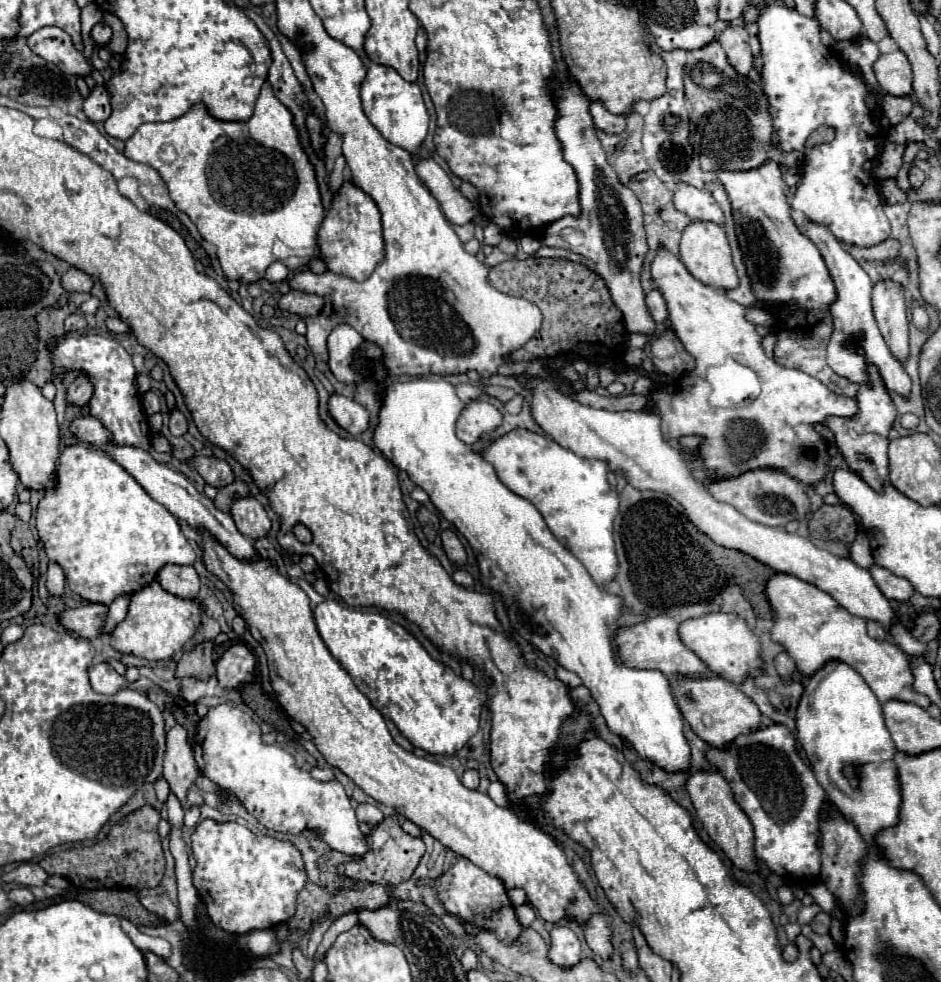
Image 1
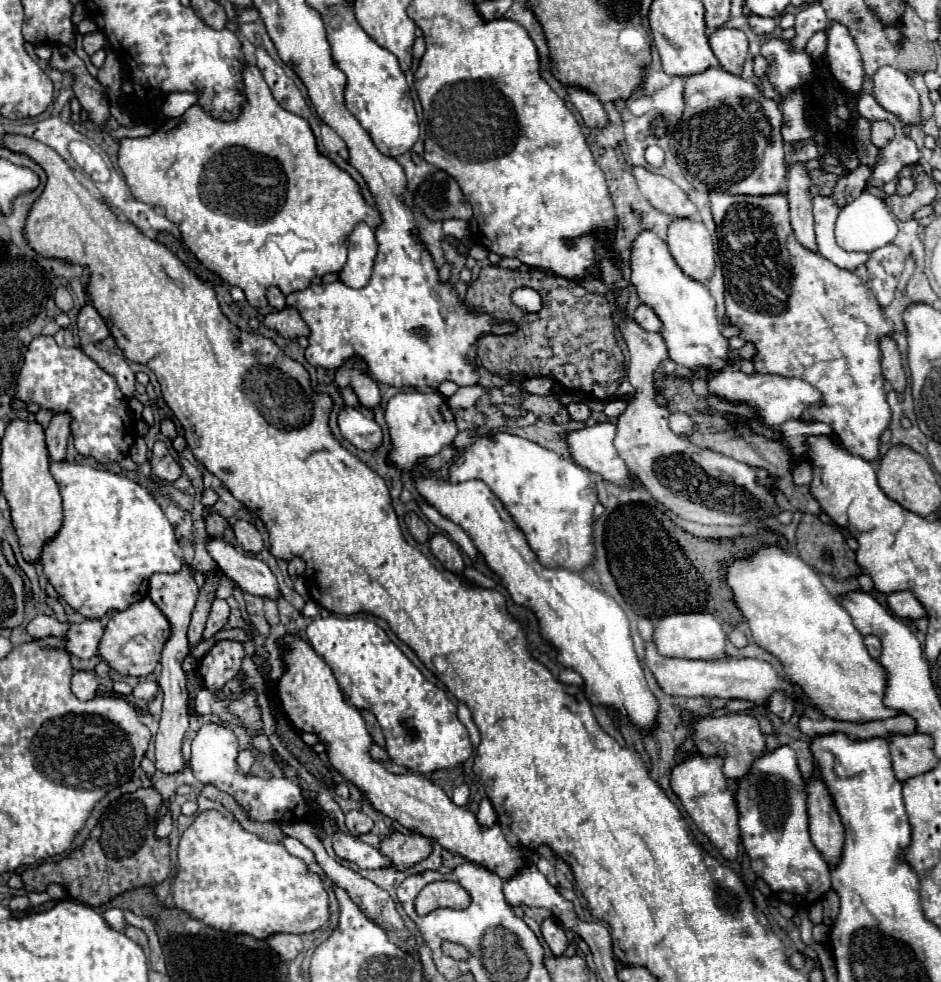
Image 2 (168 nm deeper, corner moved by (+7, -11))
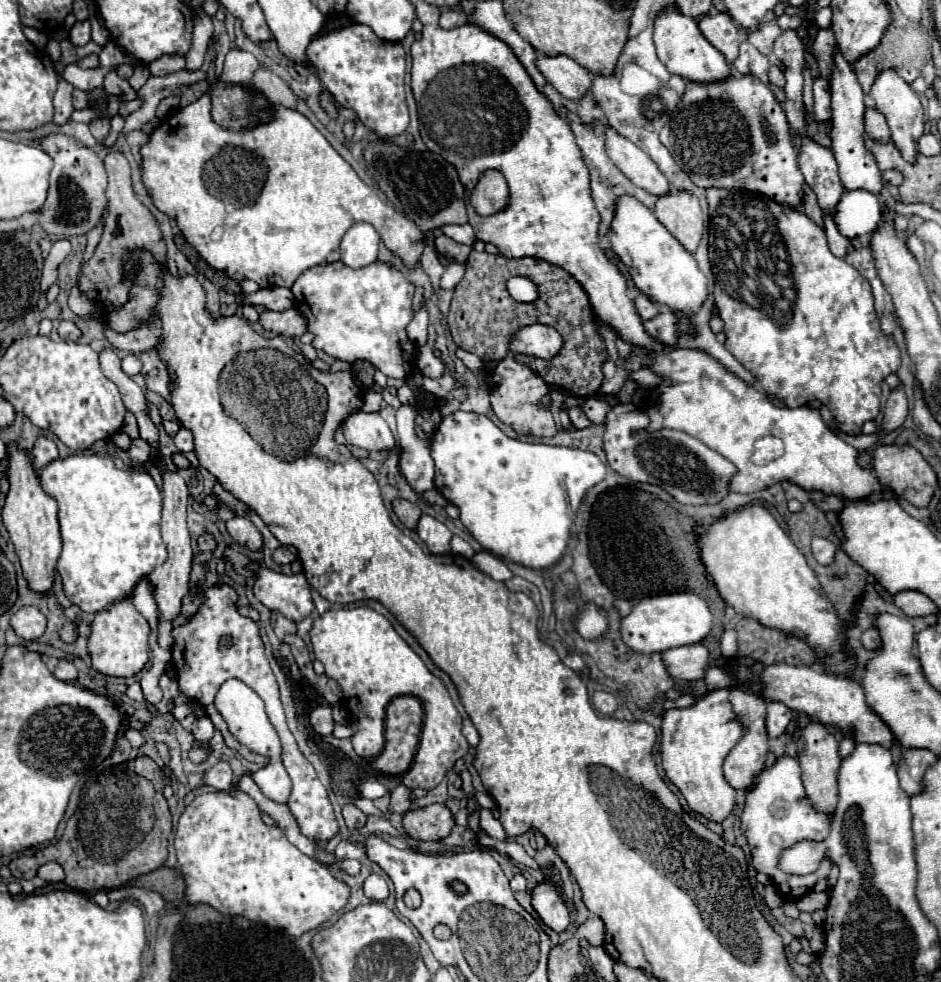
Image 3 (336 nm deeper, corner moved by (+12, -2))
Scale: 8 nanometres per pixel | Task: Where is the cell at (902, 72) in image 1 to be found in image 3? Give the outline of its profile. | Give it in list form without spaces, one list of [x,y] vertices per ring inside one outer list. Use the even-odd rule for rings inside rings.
[[[887,69],[887,71],[883,71],[883,73],[875,79],[875,83],[873,83],[869,95],[871,95],[871,99],[875,101],[875,109],[885,115],[887,125],[889,125],[889,129],[891,129],[891,139],[893,139],[895,147],[899,149],[899,153],[903,155],[903,159],[909,161],[909,163],[915,163],[915,159],[917,159],[917,155],[919,155],[917,141],[919,141],[919,137],[923,135],[925,115],[923,115],[923,105],[921,105],[919,97],[915,95],[915,91],[911,89],[911,85],[905,83],[895,71]]]

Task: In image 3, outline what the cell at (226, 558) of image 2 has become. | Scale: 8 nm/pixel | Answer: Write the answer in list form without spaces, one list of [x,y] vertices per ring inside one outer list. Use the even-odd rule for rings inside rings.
[[[249,565],[257,573],[255,597],[269,609],[285,615],[287,619],[299,623],[313,613],[315,603],[311,599],[309,583],[305,575],[283,575],[275,573],[263,565]]]

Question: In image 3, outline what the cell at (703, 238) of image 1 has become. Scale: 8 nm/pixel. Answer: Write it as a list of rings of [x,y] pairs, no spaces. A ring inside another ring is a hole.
[[[679,189],[659,197],[653,213],[687,251],[693,253],[697,249],[705,221],[699,199],[691,191]]]

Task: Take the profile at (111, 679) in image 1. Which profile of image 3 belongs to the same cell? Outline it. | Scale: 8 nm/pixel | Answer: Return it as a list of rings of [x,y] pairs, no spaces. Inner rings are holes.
[[[61,659],[61,661],[57,663],[57,667],[53,669],[53,675],[55,675],[57,679],[61,679],[61,681],[77,681],[77,669],[75,669],[75,665],[73,665],[71,661],[67,661],[67,659]]]

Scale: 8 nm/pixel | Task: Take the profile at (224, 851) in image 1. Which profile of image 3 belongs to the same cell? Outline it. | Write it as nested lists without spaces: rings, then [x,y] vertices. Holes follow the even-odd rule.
[[[235,789],[233,795],[229,791],[197,795],[179,819],[175,849],[179,861],[177,869],[185,877],[185,899],[189,903],[207,903],[225,915],[241,915],[255,923],[283,929],[293,937],[301,937],[303,933],[321,927],[331,915],[347,905],[351,895],[349,885],[331,875],[325,863],[301,853],[287,841],[279,827],[265,825],[257,803],[241,789]]]

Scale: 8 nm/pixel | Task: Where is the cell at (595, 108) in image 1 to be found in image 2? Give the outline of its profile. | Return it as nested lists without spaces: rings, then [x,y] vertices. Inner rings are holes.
[[[568,88],[568,94],[570,94],[570,102],[580,112],[580,116],[584,118],[584,124],[588,124],[588,128],[606,128],[608,126],[608,114],[594,94],[590,94],[582,88]]]

